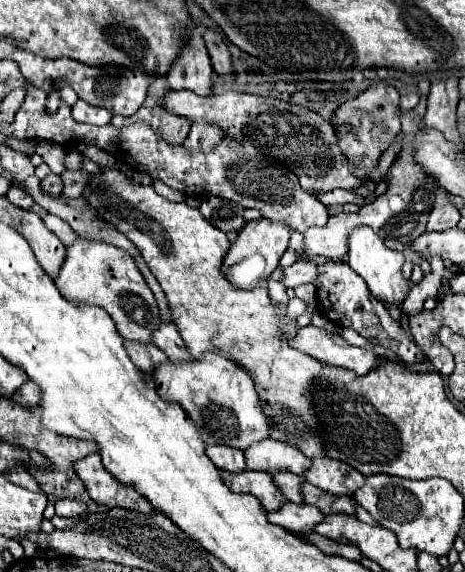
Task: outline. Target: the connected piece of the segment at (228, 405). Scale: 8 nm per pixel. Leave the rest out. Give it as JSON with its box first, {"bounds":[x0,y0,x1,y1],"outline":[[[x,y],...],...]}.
{"bounds":[152,353,268,451],"outline":[[[202,353],[200,359],[190,359],[186,363],[168,359],[156,365],[152,377],[156,391],[164,399],[182,405],[206,445],[220,443],[244,451],[248,445],[268,437],[268,419],[262,413],[252,379],[232,361],[216,353]]]}

